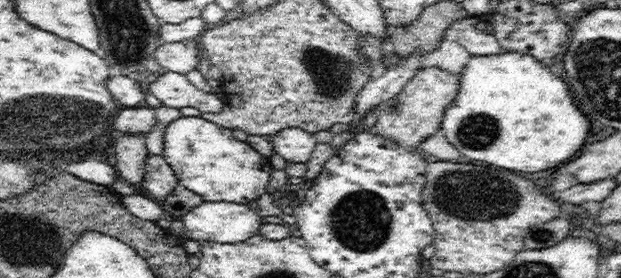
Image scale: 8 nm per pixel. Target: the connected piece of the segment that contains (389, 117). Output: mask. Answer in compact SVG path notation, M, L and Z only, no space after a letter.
M439 67L419 69L406 82L403 90L389 100L379 103L374 109L377 121L374 125L378 134L399 144L405 144L416 150L425 138L435 134L440 129L445 109L457 96L460 80L459 74L451 74Z

